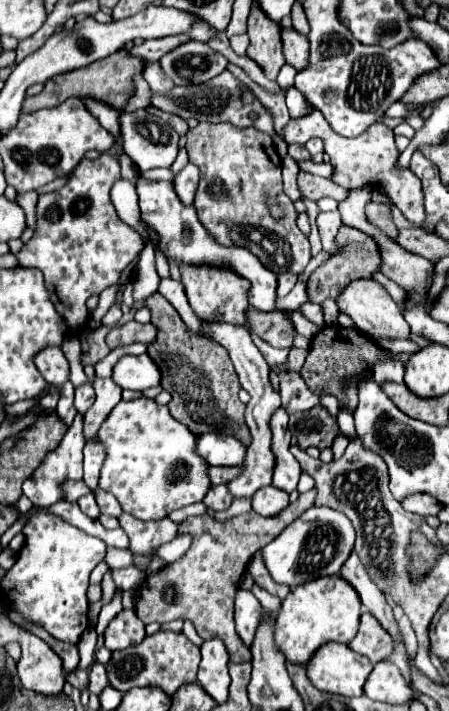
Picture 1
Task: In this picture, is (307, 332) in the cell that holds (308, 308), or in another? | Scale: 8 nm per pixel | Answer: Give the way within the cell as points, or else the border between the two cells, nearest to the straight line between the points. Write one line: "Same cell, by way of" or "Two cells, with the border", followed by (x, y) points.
Two cells, with the border (298, 309), (308, 320), (311, 320), (314, 324), (324, 326)

